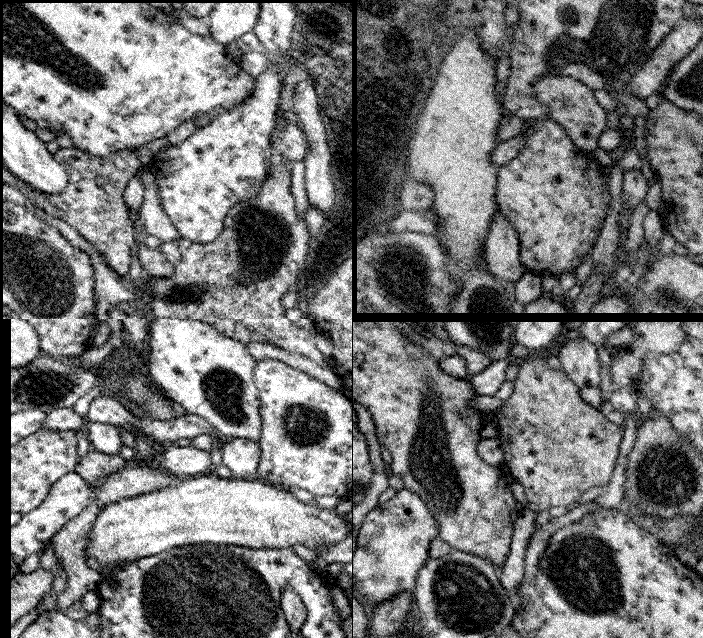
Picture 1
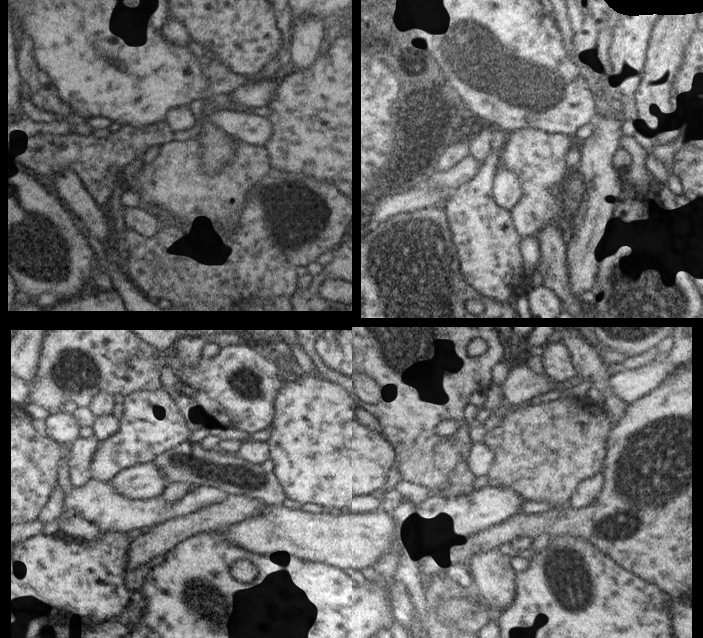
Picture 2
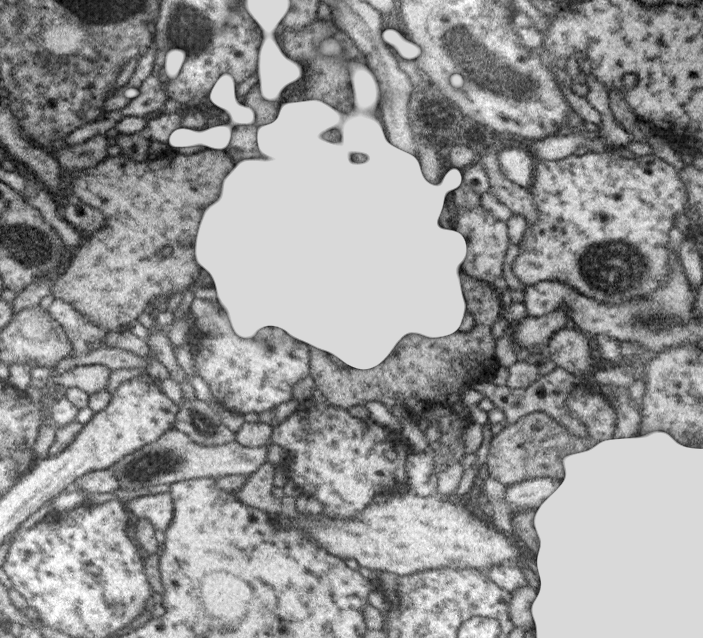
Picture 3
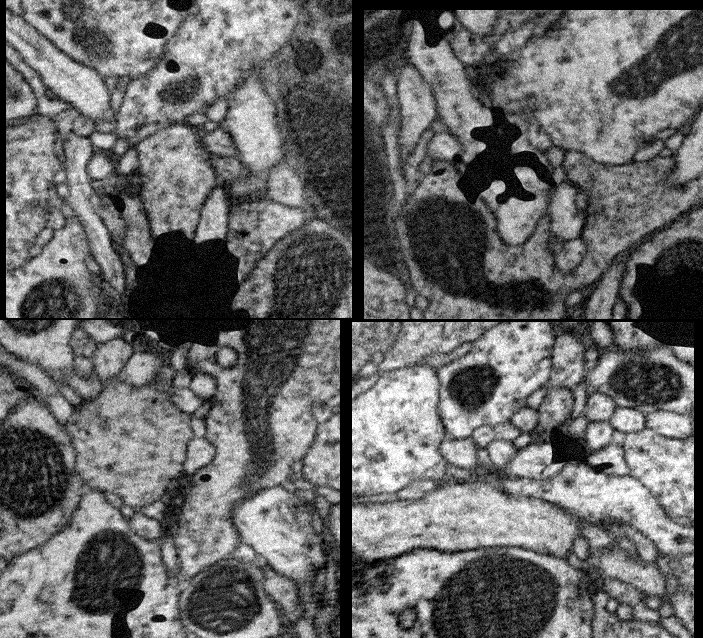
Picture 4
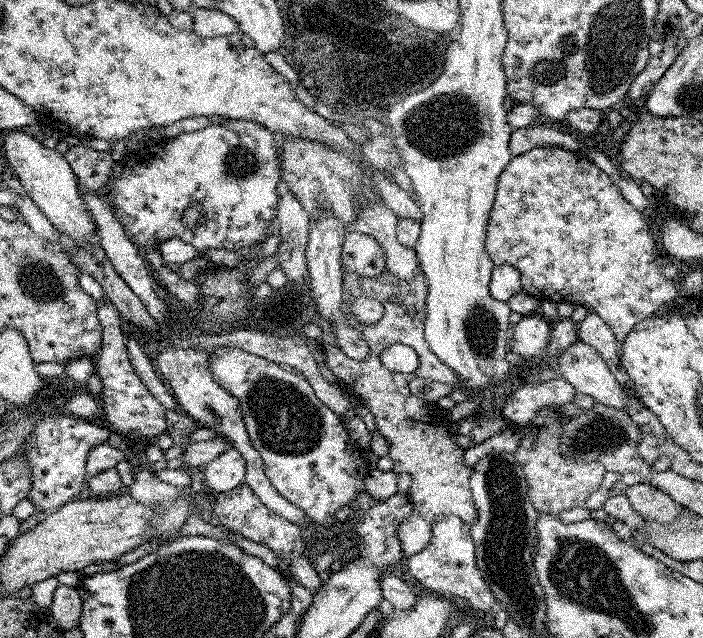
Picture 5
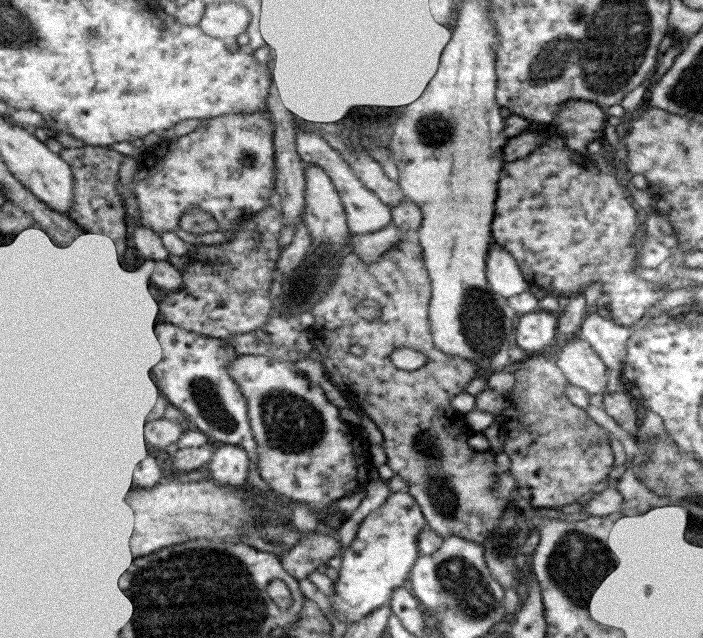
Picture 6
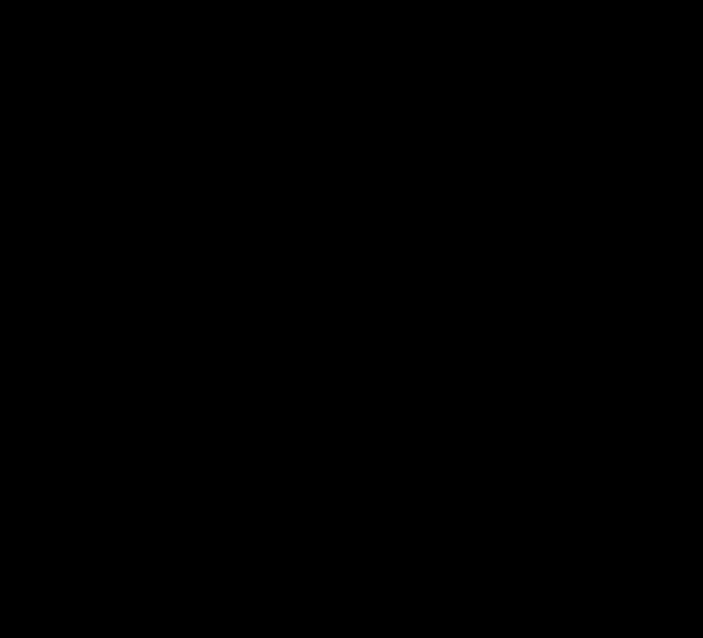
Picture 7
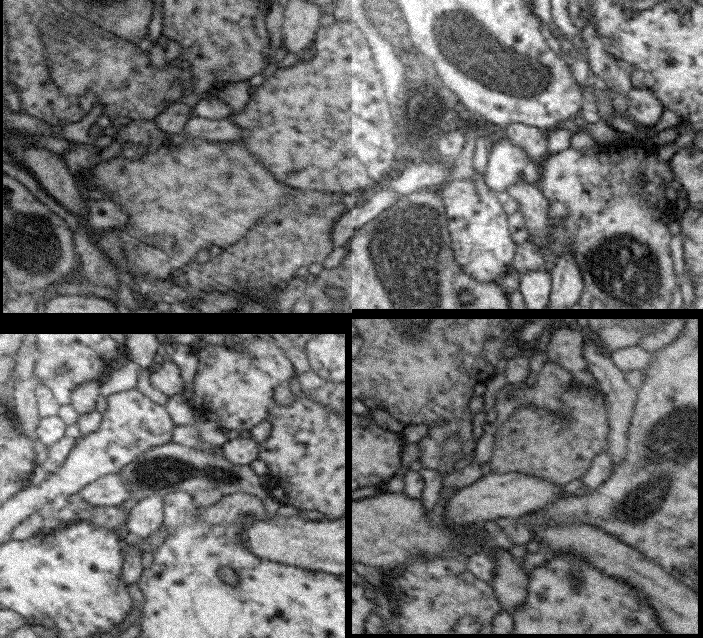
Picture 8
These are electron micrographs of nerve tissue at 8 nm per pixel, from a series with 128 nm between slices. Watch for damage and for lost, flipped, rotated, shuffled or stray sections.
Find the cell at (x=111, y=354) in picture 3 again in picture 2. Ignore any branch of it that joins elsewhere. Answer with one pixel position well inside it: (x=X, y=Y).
(x=21, y=356)

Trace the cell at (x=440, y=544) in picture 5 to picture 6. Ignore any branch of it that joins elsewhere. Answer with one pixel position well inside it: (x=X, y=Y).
(x=455, y=587)

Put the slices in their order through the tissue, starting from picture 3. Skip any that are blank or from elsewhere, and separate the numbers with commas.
3, 8, 2, 4, 1, 6, 5

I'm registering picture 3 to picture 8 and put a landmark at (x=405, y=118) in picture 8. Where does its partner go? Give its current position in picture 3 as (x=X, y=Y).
(x=405, y=129)

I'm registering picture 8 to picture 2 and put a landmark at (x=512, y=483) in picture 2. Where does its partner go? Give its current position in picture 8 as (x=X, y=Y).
(x=517, y=472)

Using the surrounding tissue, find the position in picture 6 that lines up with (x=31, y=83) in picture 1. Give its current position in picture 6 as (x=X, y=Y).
(x=28, y=80)

